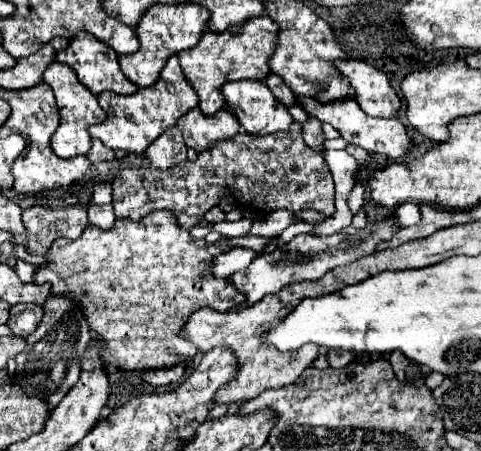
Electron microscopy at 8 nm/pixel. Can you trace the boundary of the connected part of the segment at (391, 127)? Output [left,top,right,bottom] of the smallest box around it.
[298,98,414,160]

